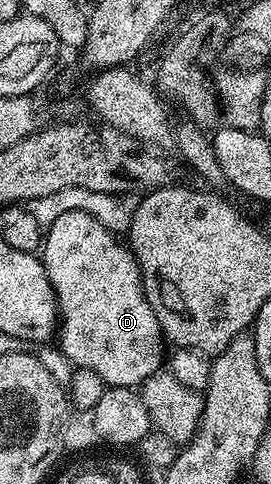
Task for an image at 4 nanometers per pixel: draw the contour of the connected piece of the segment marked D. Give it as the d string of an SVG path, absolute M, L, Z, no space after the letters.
M69 211L46 228L41 258L55 291L59 350L66 353L68 361L75 367L93 369L93 373L99 374L108 387L135 389L160 370L165 336L143 292L138 261L130 246L123 244L122 247L115 239L118 238L87 211Z

